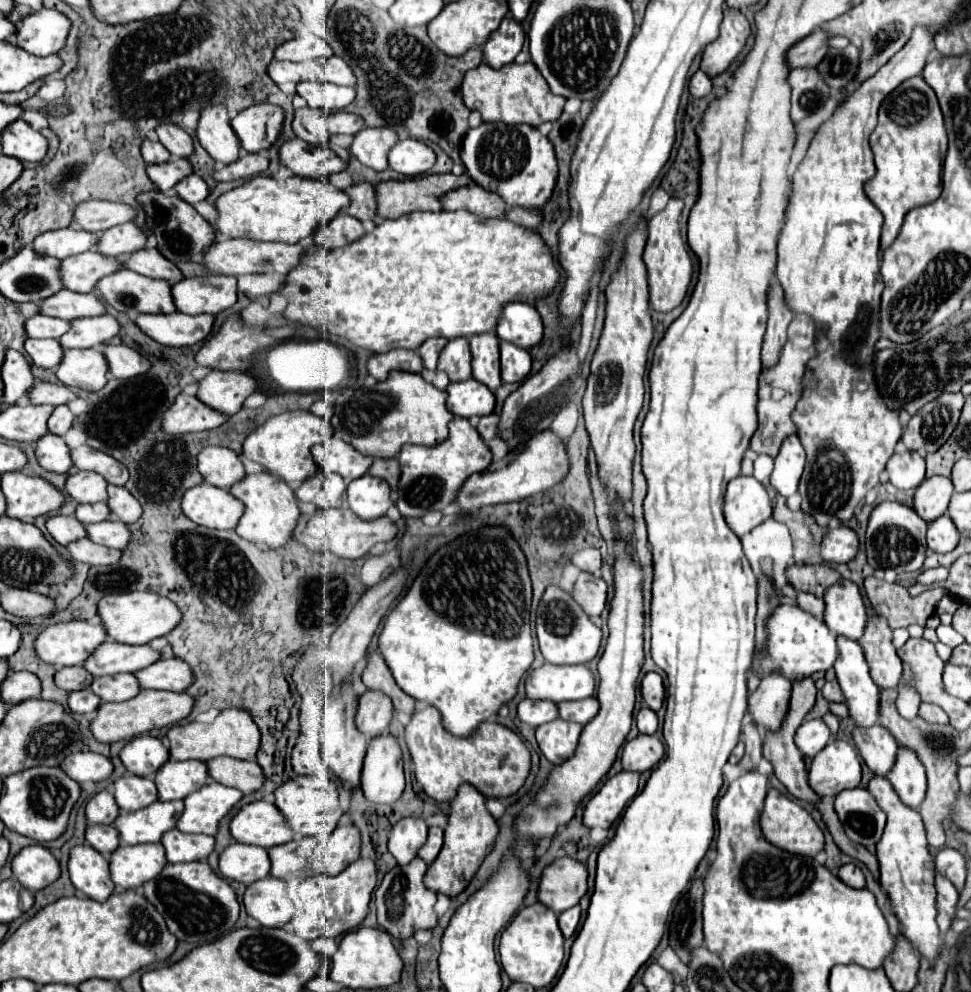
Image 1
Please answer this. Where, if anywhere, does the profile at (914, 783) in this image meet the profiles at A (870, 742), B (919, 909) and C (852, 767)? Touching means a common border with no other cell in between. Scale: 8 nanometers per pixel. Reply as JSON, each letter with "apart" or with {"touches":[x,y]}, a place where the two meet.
{"A":{"touches":[894,761]},"B":{"touches":[899,796]},"C":"apart"}

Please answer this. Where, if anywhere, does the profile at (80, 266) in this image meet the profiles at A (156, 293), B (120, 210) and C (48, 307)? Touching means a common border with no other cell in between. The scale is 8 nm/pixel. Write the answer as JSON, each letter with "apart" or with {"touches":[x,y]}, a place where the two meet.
{"A":{"touches":[107,275]},"B":"apart","C":{"touches":[79,292]}}

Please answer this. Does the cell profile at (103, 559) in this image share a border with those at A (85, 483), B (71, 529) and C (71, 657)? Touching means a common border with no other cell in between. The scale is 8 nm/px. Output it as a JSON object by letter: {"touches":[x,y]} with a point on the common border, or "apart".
{"A":"apart","B":{"touches":[75,540]},"C":"apart"}

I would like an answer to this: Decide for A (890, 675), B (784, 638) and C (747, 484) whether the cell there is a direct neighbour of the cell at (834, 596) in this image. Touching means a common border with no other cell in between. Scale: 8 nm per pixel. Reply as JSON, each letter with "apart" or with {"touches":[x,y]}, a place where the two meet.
{"A":{"touches":[864,629]},"B":{"touches":[828,627]},"C":"apart"}

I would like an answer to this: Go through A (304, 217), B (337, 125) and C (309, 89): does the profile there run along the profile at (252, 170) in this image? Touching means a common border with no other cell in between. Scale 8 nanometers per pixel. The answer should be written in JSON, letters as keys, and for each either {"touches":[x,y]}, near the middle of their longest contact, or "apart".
{"A":{"touches":[250,178]},"B":"apart","C":"apart"}

